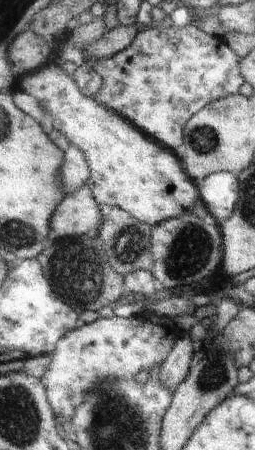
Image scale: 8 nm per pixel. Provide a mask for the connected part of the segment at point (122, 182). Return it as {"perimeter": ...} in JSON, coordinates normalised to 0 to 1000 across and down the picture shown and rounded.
{"perimeter":[[[227,133],[208,136],[176,151],[78,169],[75,193],[94,204],[153,220],[165,238],[208,260],[212,280],[235,287],[275,311],[278,322],[310,327],[353,358],[357,398],[369,433],[392,456],[478,460],[510,469],[525,482],[580,491],[596,500],[678,482],[722,482],[753,473],[776,442],[784,420],[729,384],[714,358],[690,340],[643,331],[612,313],[596,313],[533,276],[478,260],[471,253],[396,231],[373,216],[341,213],[310,191],[302,178],[271,162],[251,162],[255,149]]]}

